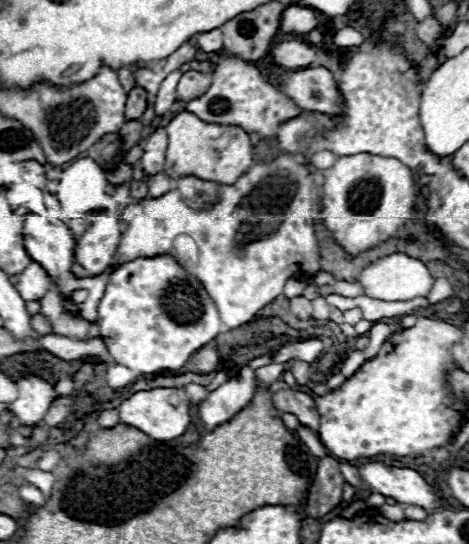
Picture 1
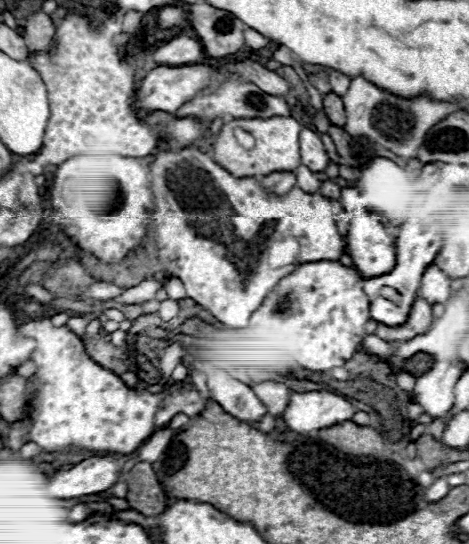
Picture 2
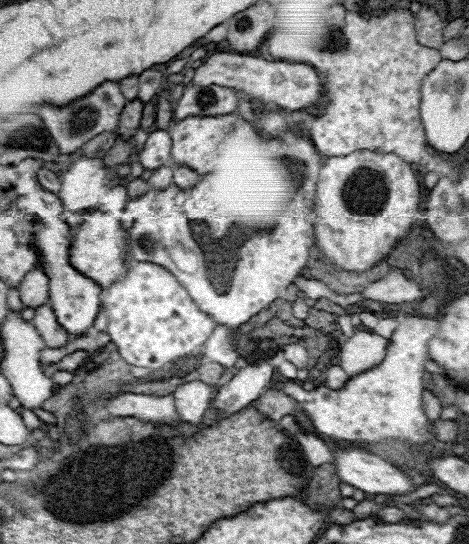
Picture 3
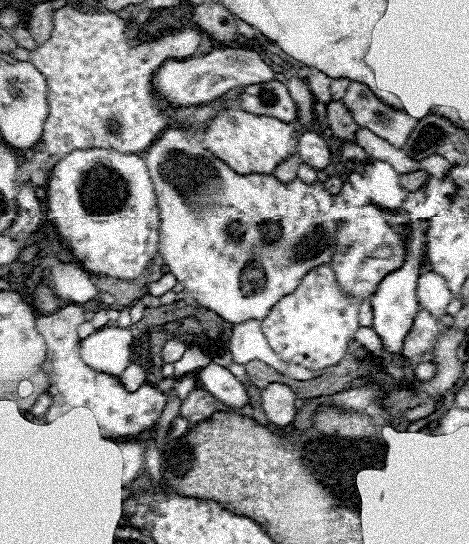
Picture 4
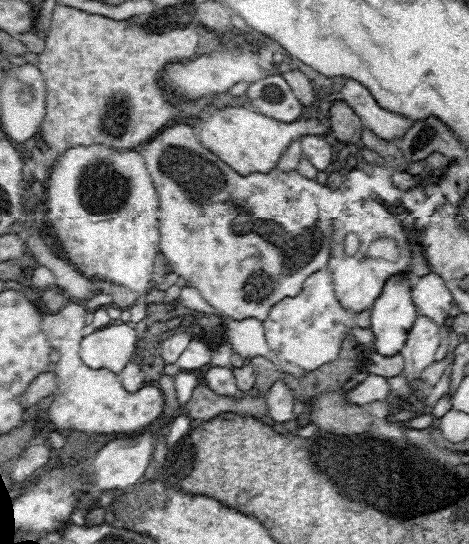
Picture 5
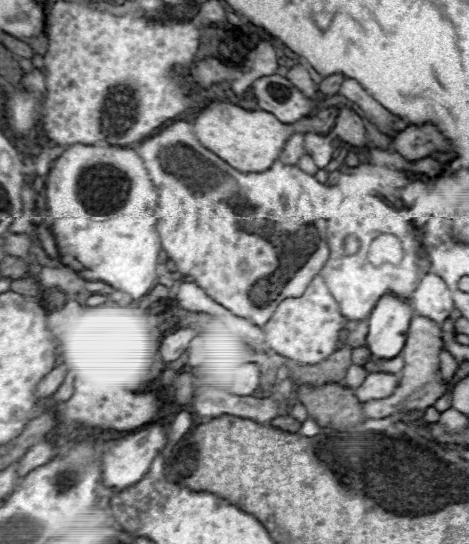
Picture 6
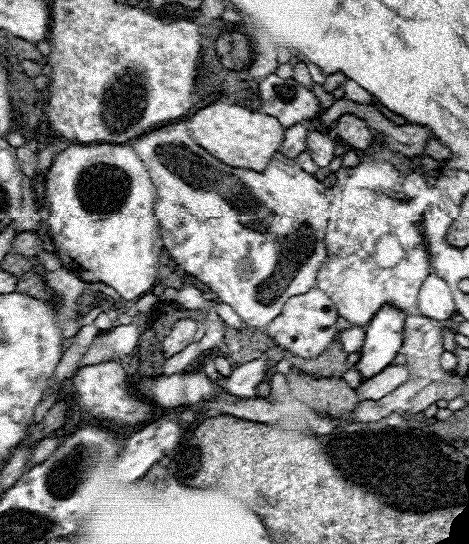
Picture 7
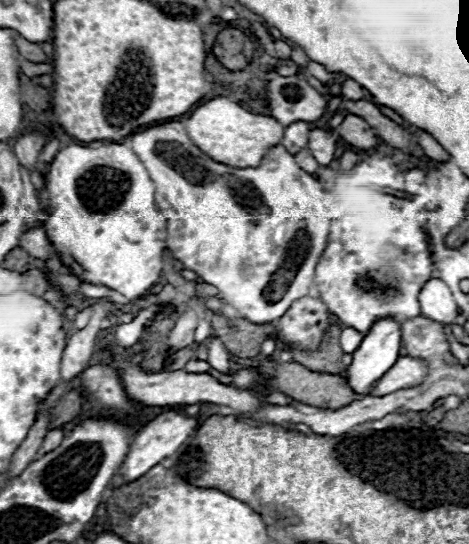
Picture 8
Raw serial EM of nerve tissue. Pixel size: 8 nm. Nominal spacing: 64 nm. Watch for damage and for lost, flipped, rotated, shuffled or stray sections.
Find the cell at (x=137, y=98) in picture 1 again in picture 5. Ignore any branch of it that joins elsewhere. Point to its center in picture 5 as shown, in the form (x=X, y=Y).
(x=345, y=124)

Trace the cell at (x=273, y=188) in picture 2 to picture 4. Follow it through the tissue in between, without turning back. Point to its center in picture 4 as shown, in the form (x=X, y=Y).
(x=288, y=171)

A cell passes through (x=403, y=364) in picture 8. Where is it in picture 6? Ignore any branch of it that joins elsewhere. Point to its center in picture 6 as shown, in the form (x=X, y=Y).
(x=378, y=386)

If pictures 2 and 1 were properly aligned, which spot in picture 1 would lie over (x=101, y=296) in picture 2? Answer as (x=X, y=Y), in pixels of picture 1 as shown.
(x=367, y=296)

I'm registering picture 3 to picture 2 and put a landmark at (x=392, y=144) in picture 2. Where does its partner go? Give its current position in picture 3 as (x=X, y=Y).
(x=76, y=144)

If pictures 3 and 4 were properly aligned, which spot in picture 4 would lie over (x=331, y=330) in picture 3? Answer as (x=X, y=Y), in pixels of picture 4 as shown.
(x=137, y=330)

